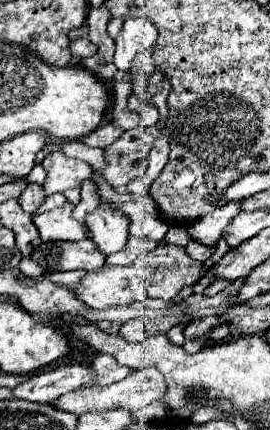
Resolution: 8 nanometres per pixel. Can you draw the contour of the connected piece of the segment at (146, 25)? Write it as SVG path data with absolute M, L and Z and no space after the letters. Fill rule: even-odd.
M126 18L120 36L116 38L114 64L118 70L130 70L136 54L156 44L158 30L148 18Z

